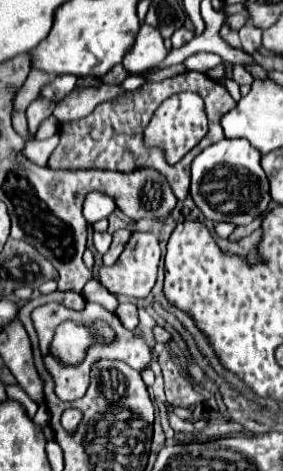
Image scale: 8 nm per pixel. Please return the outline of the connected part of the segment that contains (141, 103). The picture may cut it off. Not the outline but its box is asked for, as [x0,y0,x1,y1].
[49,70,235,200]

